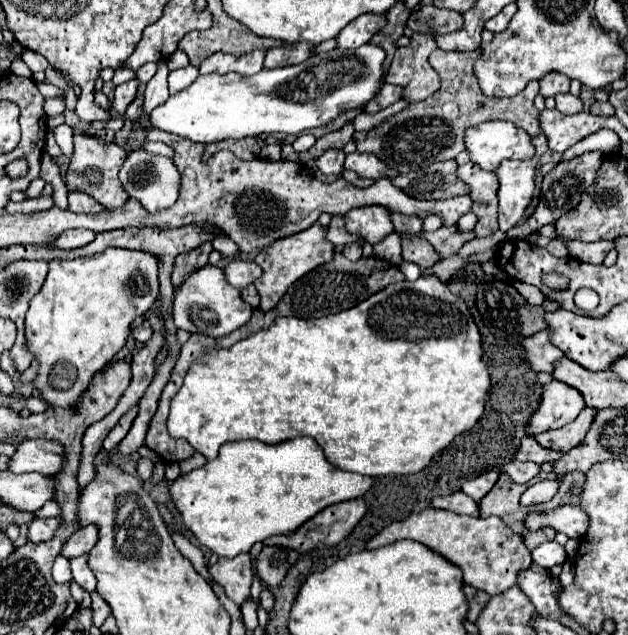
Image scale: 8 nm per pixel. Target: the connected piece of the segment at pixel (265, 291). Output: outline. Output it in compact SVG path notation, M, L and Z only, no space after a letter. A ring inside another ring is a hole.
M313 224L307 230L279 238L279 240L271 242L269 246L265 246L263 250L259 250L259 254L255 256L255 262L261 266L263 274L261 274L261 278L257 278L253 282L253 286L259 292L261 310L265 310L265 312L271 310L283 298L283 294L295 280L299 280L309 270L313 270L313 268L329 262L329 258L333 258L333 244L325 240L325 232L327 232L327 228L323 228L321 224Z

